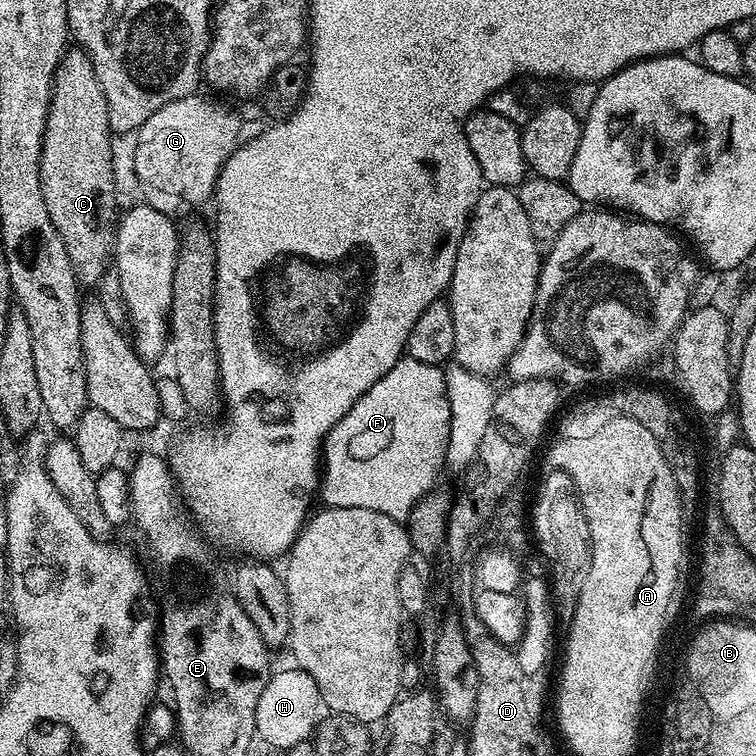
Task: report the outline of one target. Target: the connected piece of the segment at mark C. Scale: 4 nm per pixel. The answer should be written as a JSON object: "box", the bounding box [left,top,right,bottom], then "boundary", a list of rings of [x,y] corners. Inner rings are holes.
{"box":[40,46,116,289],"boundary":[[[72,46],[65,51],[56,67],[56,77],[52,83],[52,101],[48,107],[44,145],[40,155],[40,181],[42,198],[46,202],[46,214],[54,222],[54,230],[66,246],[66,254],[72,263],[77,285],[85,289],[95,289],[104,271],[110,267],[116,243],[116,172],[114,163],[114,133],[108,121],[106,94],[98,82],[98,74],[92,65],[92,58],[79,46]]]}

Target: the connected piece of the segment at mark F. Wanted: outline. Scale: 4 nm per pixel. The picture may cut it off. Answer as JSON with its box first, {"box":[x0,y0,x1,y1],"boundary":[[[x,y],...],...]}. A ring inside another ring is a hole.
{"box":[318,354,450,522],"boundary":[[[407,354],[350,410],[324,437],[322,449],[322,479],[318,489],[329,508],[358,506],[362,510],[378,510],[401,522],[407,521],[414,506],[437,487],[436,479],[445,471],[447,446],[450,442],[450,403],[447,398],[444,369],[438,364],[418,362]]]}

